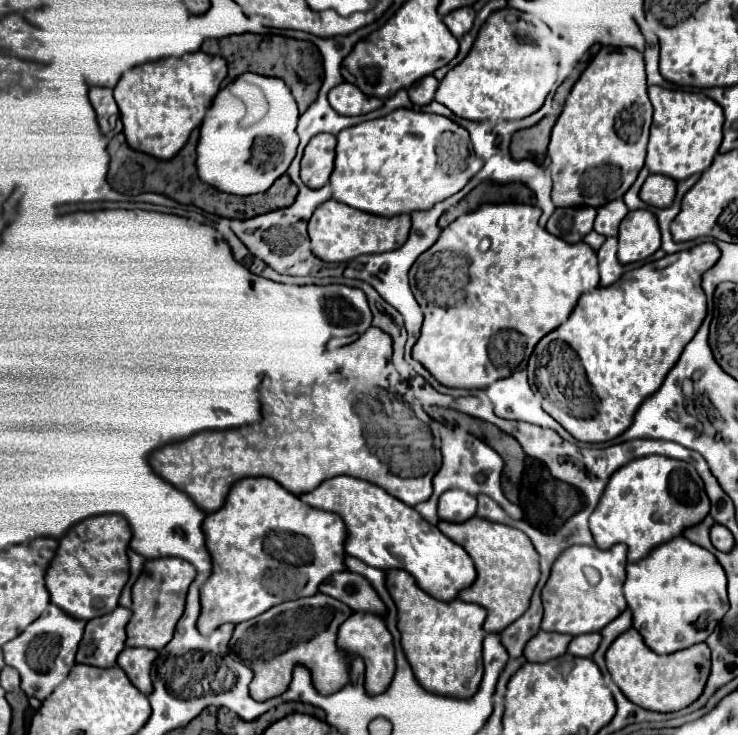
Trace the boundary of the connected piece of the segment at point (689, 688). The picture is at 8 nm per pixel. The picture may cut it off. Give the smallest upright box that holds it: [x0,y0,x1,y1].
[605,629,711,713]

